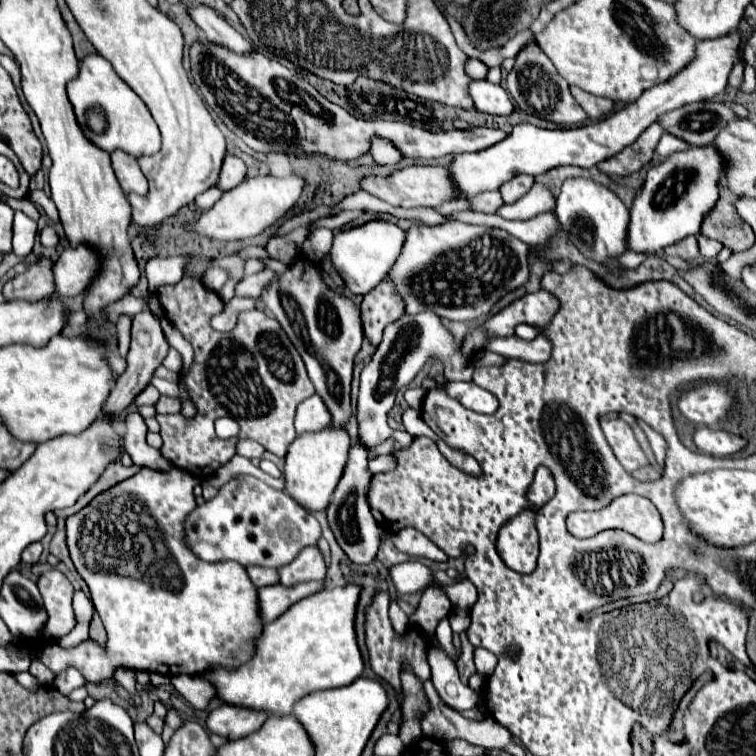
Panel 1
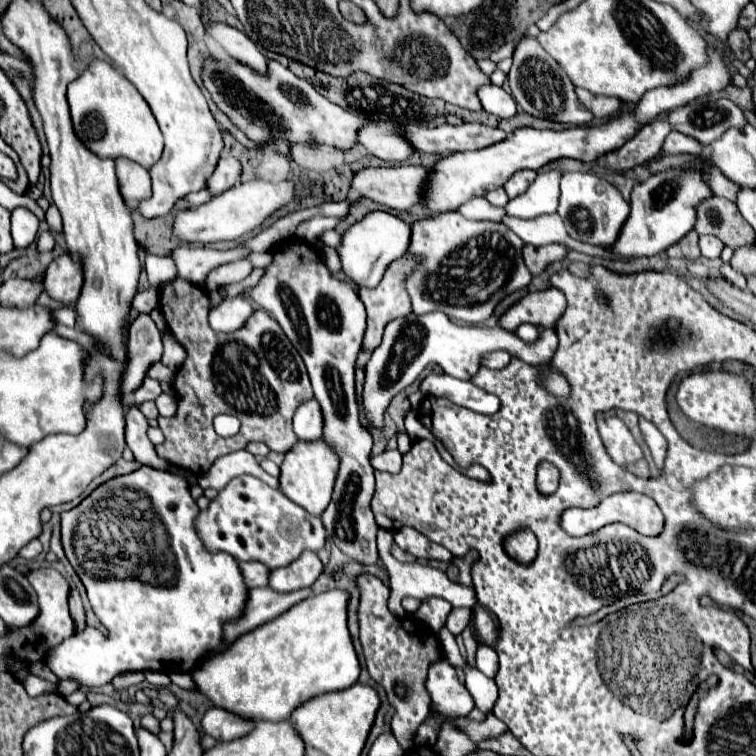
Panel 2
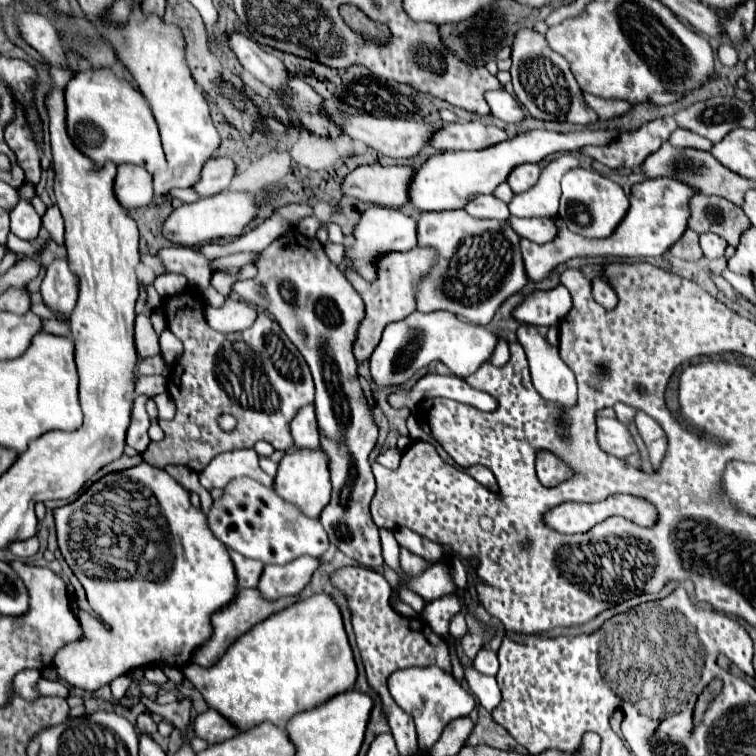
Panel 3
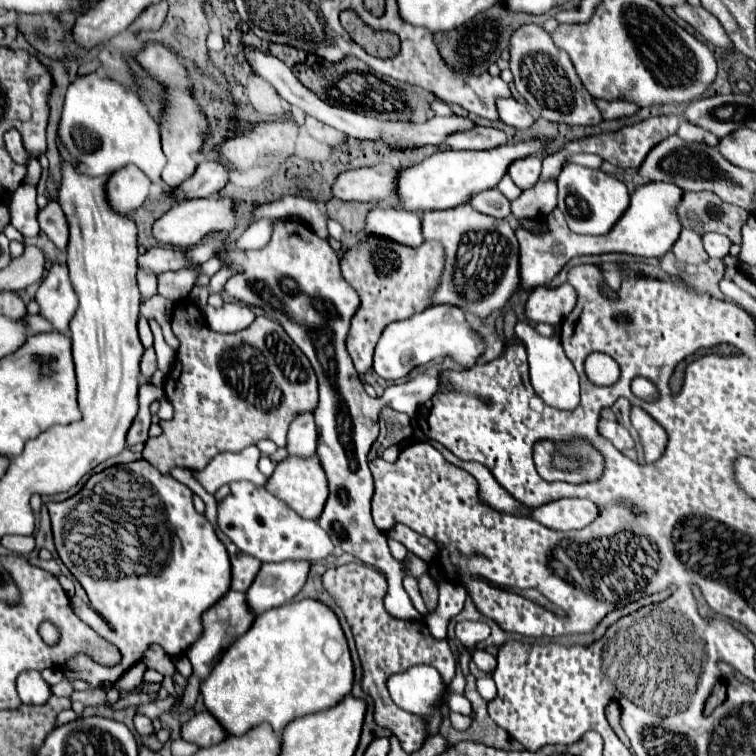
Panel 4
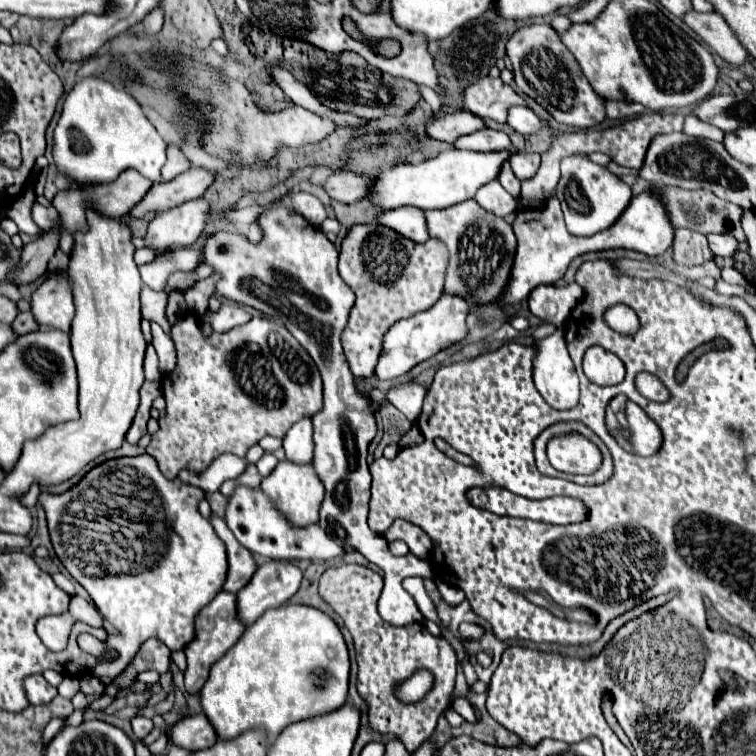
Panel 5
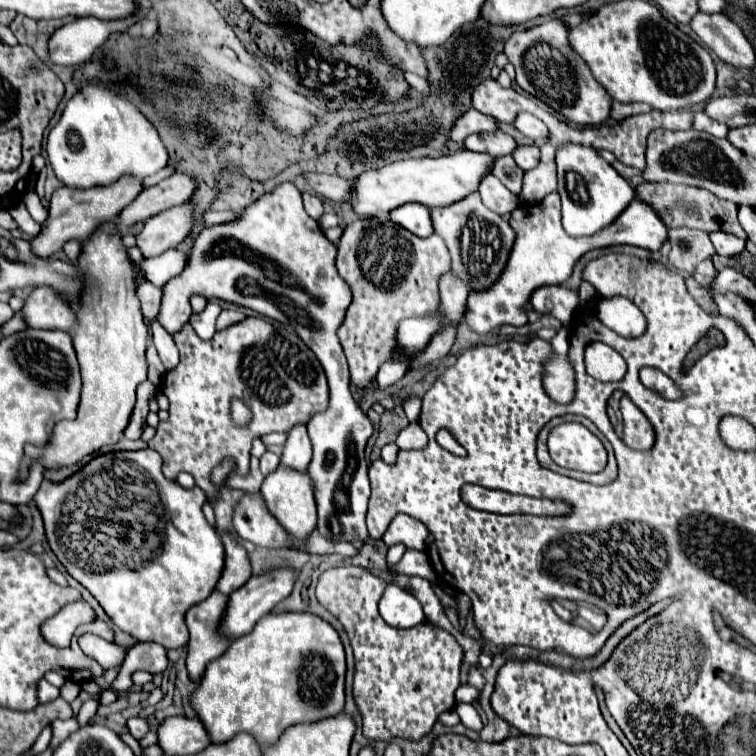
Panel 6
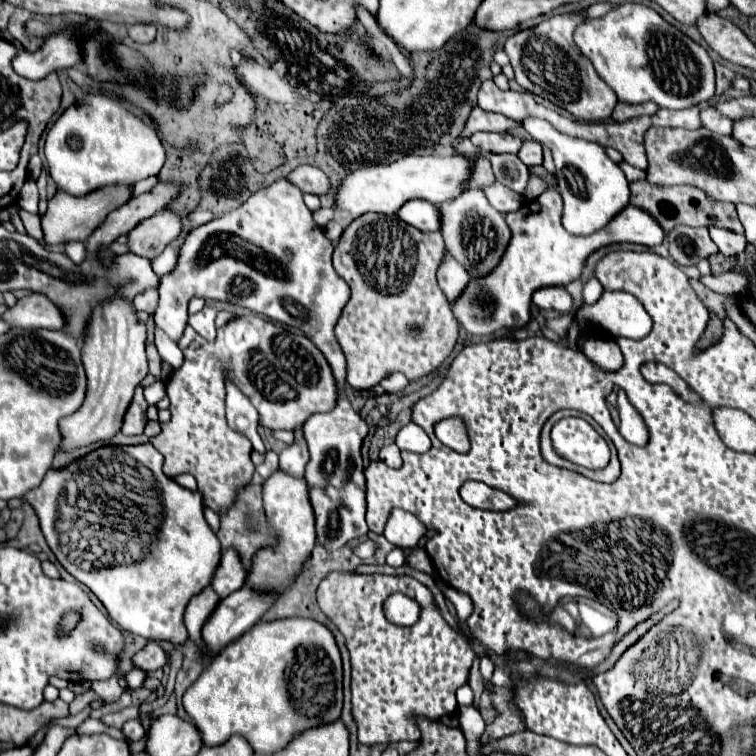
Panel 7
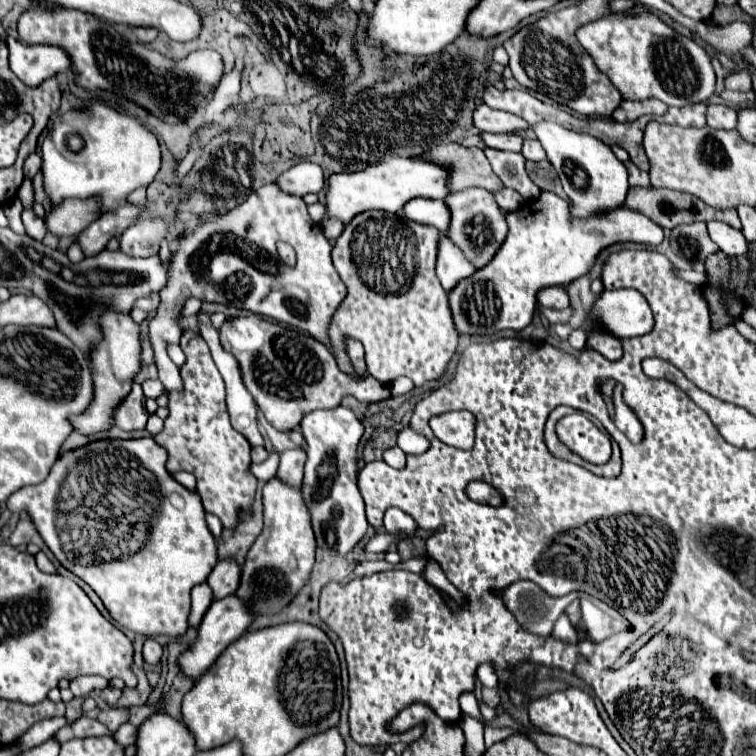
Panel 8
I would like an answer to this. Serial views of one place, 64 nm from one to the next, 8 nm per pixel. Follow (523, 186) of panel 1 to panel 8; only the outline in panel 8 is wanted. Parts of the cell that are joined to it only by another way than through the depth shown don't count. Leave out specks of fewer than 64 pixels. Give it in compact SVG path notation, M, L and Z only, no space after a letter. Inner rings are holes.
M524 140L522 154L524 154L524 158L534 160L534 162L540 162L540 160L546 158L546 152L544 152L544 148L542 148L542 144L538 140Z

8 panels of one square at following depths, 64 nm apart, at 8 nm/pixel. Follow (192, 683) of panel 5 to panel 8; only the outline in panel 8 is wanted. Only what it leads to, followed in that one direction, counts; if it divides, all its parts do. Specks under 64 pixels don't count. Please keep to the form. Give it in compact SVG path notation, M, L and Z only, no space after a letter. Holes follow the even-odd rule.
M204 582L204 584L198 584L196 588L192 588L192 612L190 612L190 626L198 626L204 612L208 610L208 606L212 604L212 590L210 586Z

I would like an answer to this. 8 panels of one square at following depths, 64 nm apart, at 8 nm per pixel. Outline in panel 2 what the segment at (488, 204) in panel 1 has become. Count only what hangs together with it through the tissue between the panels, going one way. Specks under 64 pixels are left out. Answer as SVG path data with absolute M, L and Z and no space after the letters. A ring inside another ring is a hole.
M498 188L498 190L492 190L486 194L486 200L494 206L506 206L508 204L508 194L504 194L504 188Z

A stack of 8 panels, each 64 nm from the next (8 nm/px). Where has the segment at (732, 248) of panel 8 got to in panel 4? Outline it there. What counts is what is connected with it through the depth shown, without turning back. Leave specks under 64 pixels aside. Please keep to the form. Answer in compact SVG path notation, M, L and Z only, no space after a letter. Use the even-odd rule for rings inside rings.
M704 234L702 240L710 258L724 258L730 254L732 242L724 234Z

